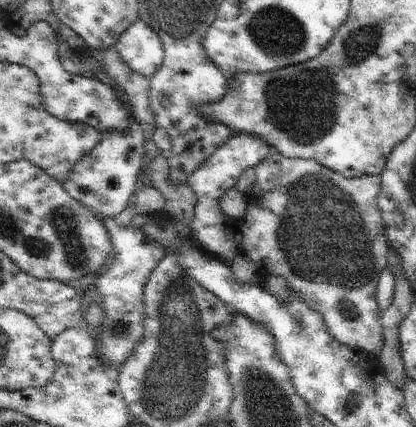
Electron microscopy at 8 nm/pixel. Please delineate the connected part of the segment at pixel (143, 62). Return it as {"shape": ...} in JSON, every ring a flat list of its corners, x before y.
{"shape":[[143,20,133,22,113,48,134,72,149,78,153,77,163,63,162,39]]}

